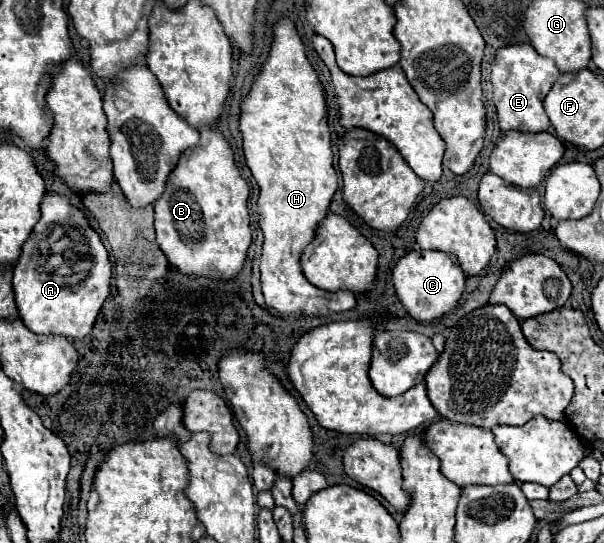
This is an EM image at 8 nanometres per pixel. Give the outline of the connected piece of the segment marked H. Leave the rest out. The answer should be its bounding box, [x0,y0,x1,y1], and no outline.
[240,18,356,316]

